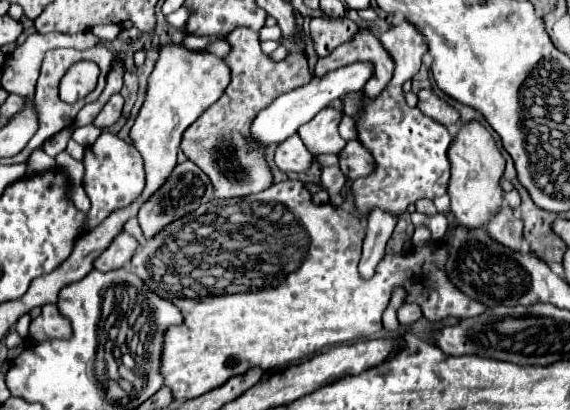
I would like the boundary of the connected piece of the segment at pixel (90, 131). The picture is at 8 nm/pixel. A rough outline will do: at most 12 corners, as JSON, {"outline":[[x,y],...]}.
{"outline":[[94,124],[76,128],[72,138],[82,146],[94,144],[102,134]]}

